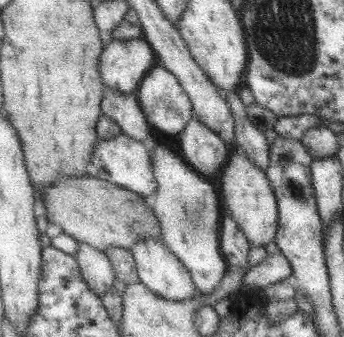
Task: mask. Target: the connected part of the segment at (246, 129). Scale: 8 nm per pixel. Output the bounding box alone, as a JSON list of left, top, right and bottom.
[222,91,270,172]

